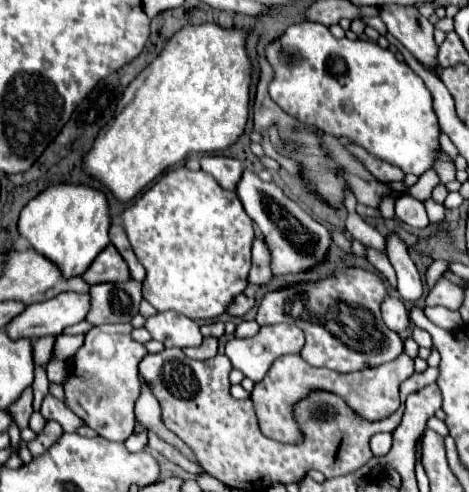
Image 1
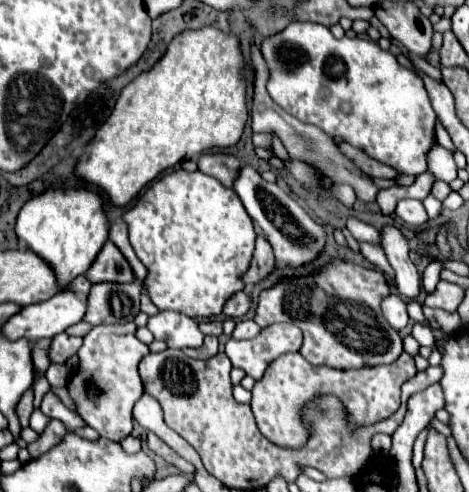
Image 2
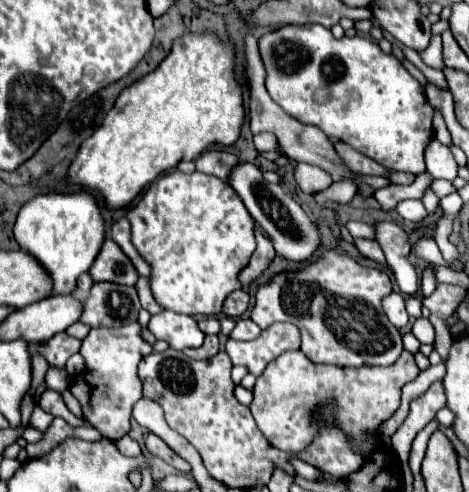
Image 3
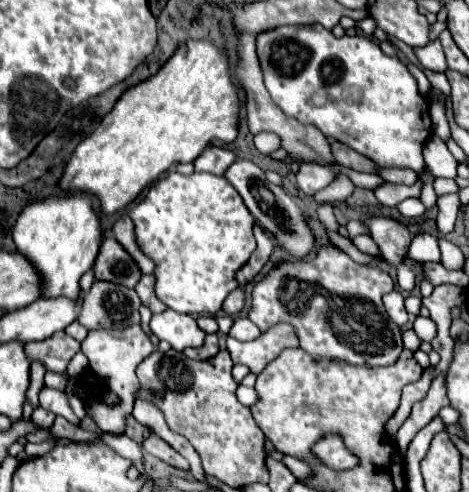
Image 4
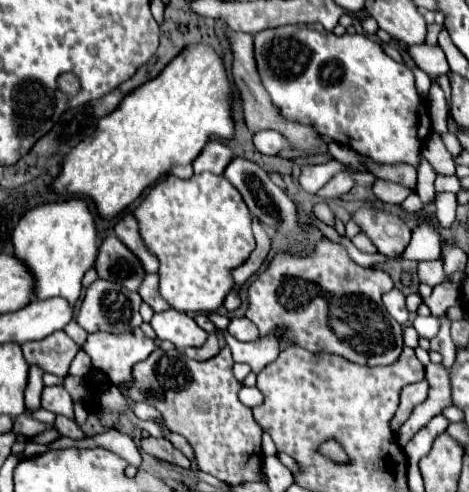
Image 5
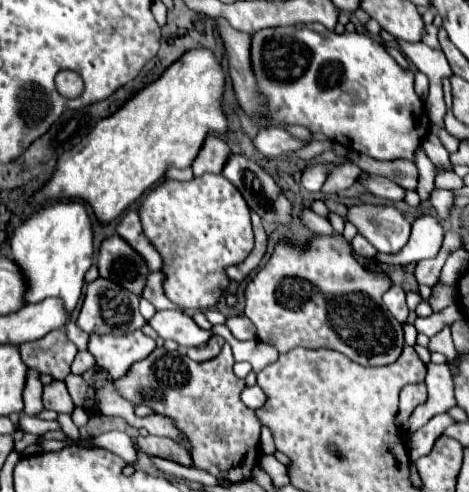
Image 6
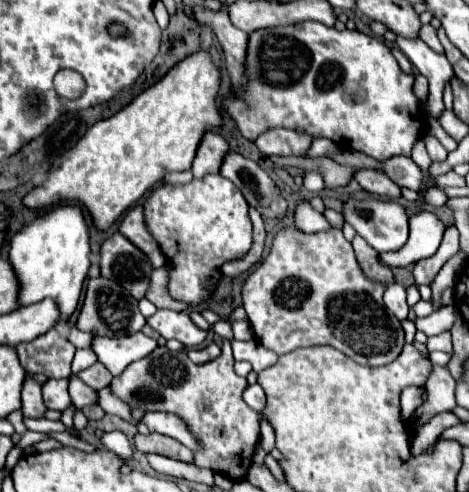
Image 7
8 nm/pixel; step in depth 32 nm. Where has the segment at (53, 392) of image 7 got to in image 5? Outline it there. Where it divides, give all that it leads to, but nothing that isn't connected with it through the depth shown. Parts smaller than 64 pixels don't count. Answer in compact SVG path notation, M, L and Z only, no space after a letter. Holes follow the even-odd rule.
M46 386L42 392L42 408L74 420L72 398L64 390L64 386Z

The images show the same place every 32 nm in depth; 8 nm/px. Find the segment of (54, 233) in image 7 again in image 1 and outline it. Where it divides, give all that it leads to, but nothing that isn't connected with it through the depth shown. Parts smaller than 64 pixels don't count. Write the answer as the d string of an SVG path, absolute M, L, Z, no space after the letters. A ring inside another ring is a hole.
M62 182L56 186L48 186L24 206L24 210L20 212L18 232L38 252L50 256L50 260L60 264L64 276L70 278L80 276L92 264L92 260L110 244L110 222L110 204L108 196L102 190L90 188L86 184Z

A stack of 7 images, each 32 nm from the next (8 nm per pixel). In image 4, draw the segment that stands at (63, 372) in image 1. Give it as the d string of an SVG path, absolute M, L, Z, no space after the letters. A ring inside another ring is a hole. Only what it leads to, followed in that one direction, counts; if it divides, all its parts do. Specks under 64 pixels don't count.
M47 371L44 376L44 385L46 387L57 388L65 390L68 381L67 373L63 373L62 376L58 373Z

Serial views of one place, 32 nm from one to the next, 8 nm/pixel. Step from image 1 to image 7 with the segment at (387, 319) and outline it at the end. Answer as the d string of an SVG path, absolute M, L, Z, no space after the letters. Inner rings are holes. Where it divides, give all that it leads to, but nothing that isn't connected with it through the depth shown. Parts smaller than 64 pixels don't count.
M390 284L388 286L388 290L384 292L384 304L398 320L406 320L408 318L406 290L400 284Z

